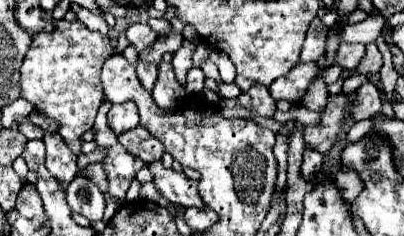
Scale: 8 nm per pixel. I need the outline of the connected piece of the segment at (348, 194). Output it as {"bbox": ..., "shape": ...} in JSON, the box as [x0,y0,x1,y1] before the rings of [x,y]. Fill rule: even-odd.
{"bbox":[335,168,364,203],"shape":[[[339,168],[335,175],[336,185],[342,190],[343,198],[351,203],[364,188],[364,182],[360,182],[360,176],[352,168]]]}

